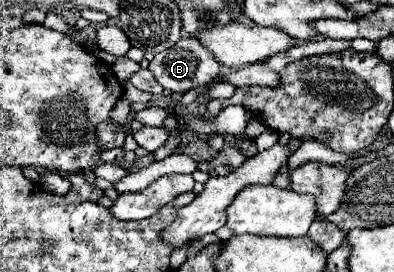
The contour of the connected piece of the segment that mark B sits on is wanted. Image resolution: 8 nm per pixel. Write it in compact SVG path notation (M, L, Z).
M182 37L172 49L166 49L162 53L158 53L148 67L156 81L172 91L172 93L186 93L190 89L204 89L206 85L212 85L214 81L218 81L224 75L224 65L220 65L216 61L216 57L212 57L212 53L208 53L208 49L204 49L204 45L200 45L200 41L196 41L194 37Z

